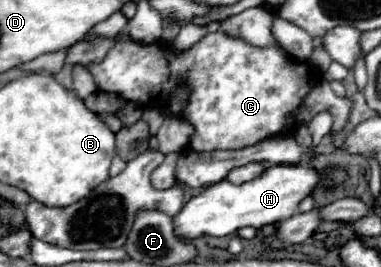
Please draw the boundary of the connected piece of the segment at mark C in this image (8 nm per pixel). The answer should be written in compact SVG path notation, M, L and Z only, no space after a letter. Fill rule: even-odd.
M219 32L207 34L185 52L173 52L159 44L139 44L129 36L117 36L115 46L109 50L107 58L99 66L89 66L89 72L93 74L99 90L115 92L125 100L143 104L143 108L149 104L159 110L165 110L169 94L175 90L177 82L187 78L191 84L191 98L183 118L195 126L195 138L189 146L193 150L231 150L231 146L251 146L251 142L259 142L283 132L287 128L287 114L301 104L301 100L317 82L315 68L309 62L293 60L279 48L255 48L239 38L227 38Z

